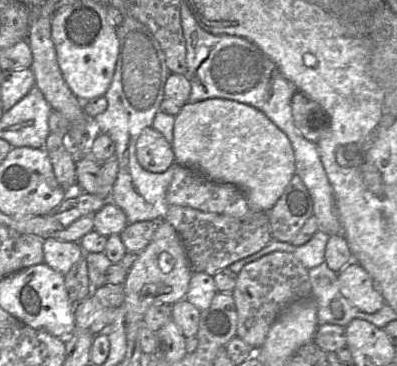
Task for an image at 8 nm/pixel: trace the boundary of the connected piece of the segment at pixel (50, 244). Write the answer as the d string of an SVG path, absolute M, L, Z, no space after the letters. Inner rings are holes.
M46 239L43 241L44 263L65 276L84 255L78 242Z

